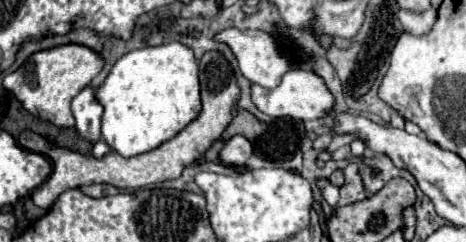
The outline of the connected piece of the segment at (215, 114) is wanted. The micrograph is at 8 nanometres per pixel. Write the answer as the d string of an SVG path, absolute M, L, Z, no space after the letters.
M218 51L204 53L204 57L200 59L200 91L202 91L202 97L200 97L202 109L200 109L198 117L190 125L186 125L176 137L168 139L164 145L160 145L148 153L142 153L140 157L126 159L126 157L120 157L118 153L108 153L104 159L94 159L94 157L74 153L70 149L54 147L48 143L48 139L44 139L32 131L22 131L18 137L18 145L32 153L40 153L40 155L48 157L52 163L52 173L32 193L34 205L38 205L42 209L50 209L54 205L54 201L58 199L58 195L62 195L64 191L76 189L82 185L92 185L92 183L106 183L106 185L114 185L120 189L136 189L142 185L160 183L160 181L180 177L184 167L198 161L200 155L206 153L206 149L222 135L226 125L236 115L236 103L240 97L240 89L236 85L232 67Z

